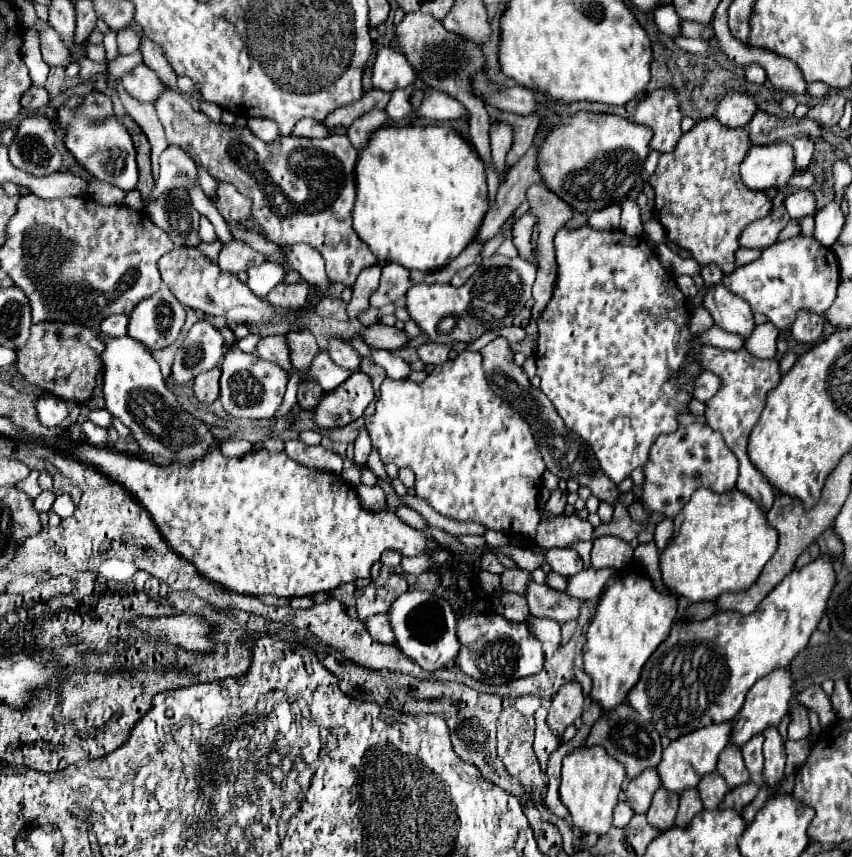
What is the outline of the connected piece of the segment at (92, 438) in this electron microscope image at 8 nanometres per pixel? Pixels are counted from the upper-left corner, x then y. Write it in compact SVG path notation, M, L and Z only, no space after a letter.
M87 420L81 424L81 430L87 436L85 442L89 442L93 446L107 446L107 442L109 442L109 430L107 428L97 428L95 424L91 424L91 420Z

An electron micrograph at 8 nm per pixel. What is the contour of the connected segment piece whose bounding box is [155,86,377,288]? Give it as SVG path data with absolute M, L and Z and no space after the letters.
M165 86L161 92L161 100L155 104L159 120L165 128L167 140L171 144L179 144L187 154L197 158L203 166L209 168L211 176L219 182L231 182L235 188L253 200L253 218L261 224L261 232L267 240L275 244L297 244L307 242L319 250L325 260L325 270L329 280L341 282L345 286L353 286L359 272L371 264L375 264L373 252L359 240L351 226L351 210L355 202L355 164L357 164L357 150L353 148L351 140L345 134L329 134L325 138L299 138L295 134L279 136L273 142L263 142L251 134L245 126L229 126L223 122L211 122L203 112L195 110L193 104L179 94Z

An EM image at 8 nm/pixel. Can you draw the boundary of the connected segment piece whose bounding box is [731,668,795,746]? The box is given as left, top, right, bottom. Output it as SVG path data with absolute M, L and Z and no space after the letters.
M787 668L775 670L769 676L757 680L757 684L749 690L749 696L745 698L745 704L741 706L741 712L733 720L733 730L731 730L731 744L743 746L751 736L763 732L769 726L779 726L781 718L789 712L789 704L793 700L793 678L787 672Z

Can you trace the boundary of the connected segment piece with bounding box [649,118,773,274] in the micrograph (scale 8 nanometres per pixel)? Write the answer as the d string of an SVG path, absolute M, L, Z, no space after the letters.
M707 118L683 134L673 152L661 154L657 170L649 176L655 188L655 214L667 238L689 250L701 266L717 264L725 274L735 270L735 250L743 228L773 208L771 200L747 200L745 196L739 164L749 146L747 128L729 128L717 118Z

